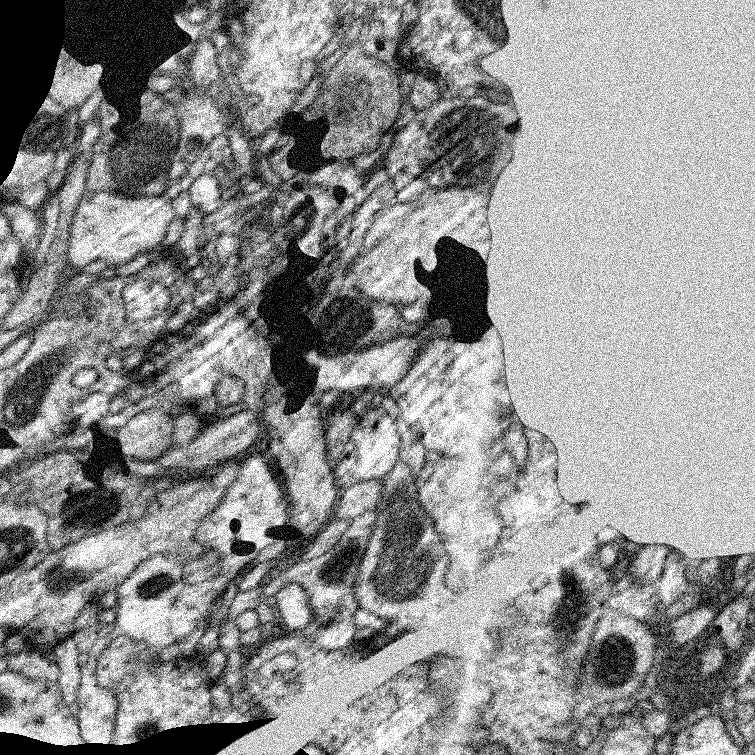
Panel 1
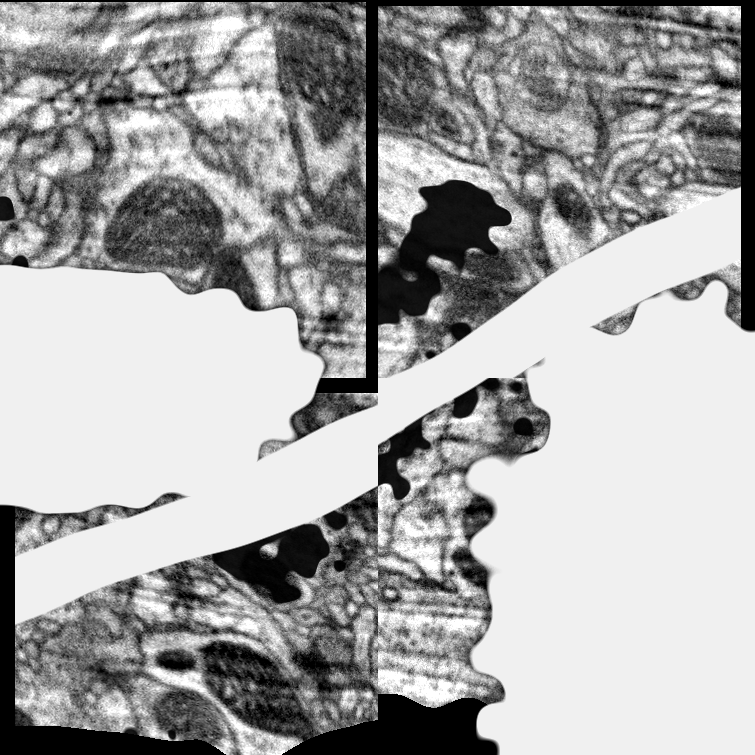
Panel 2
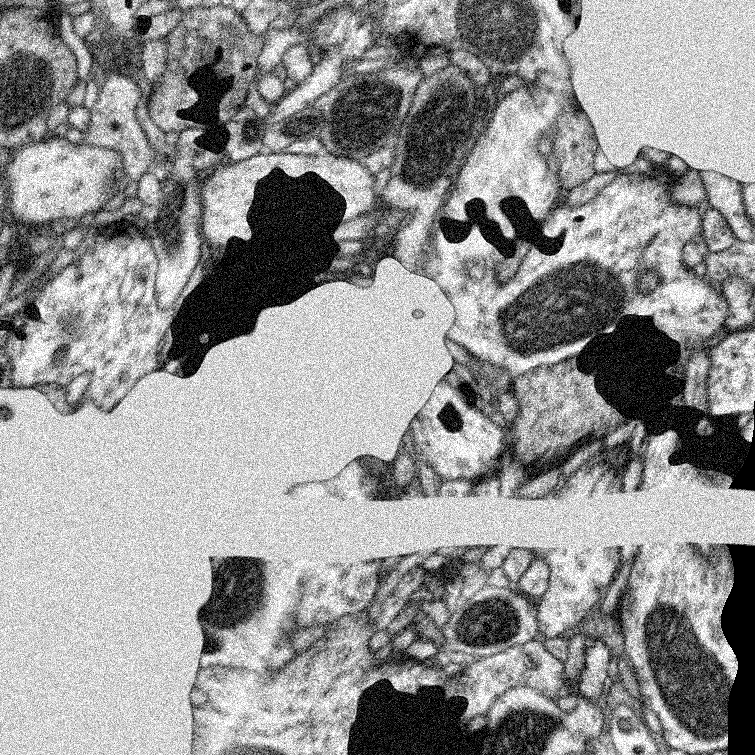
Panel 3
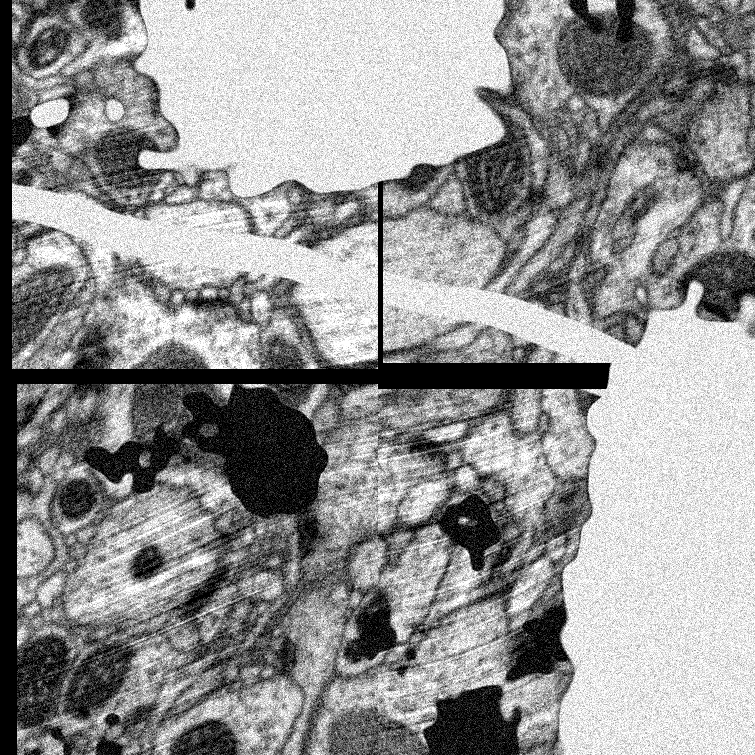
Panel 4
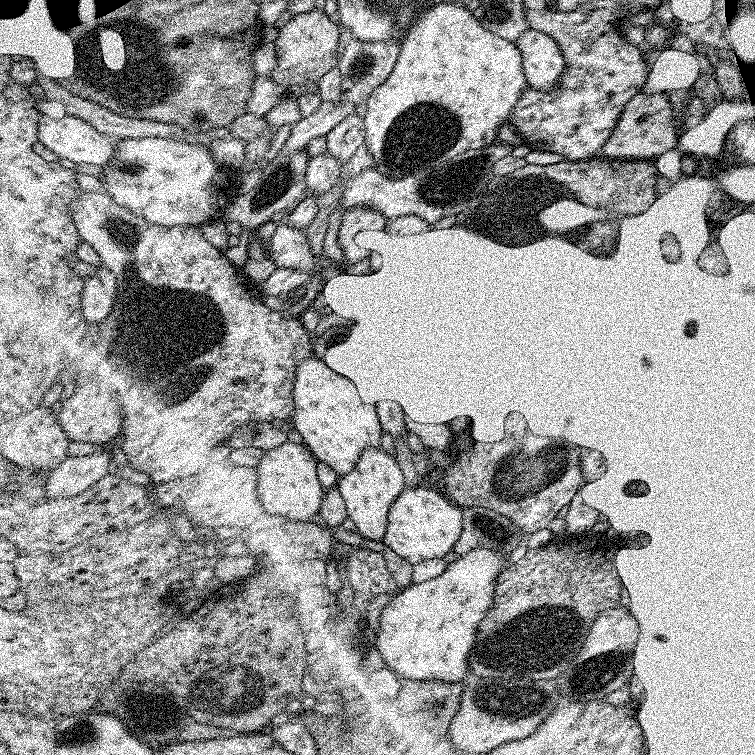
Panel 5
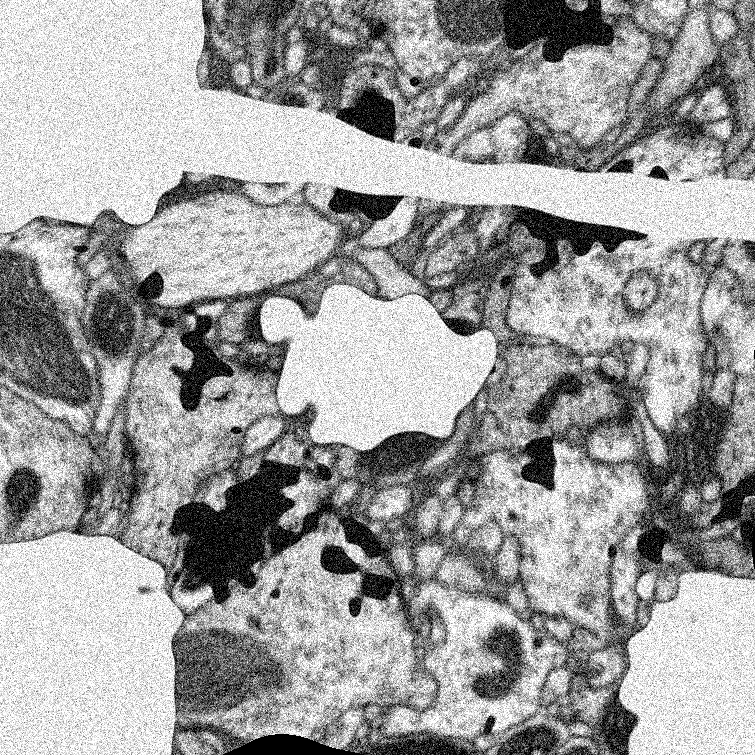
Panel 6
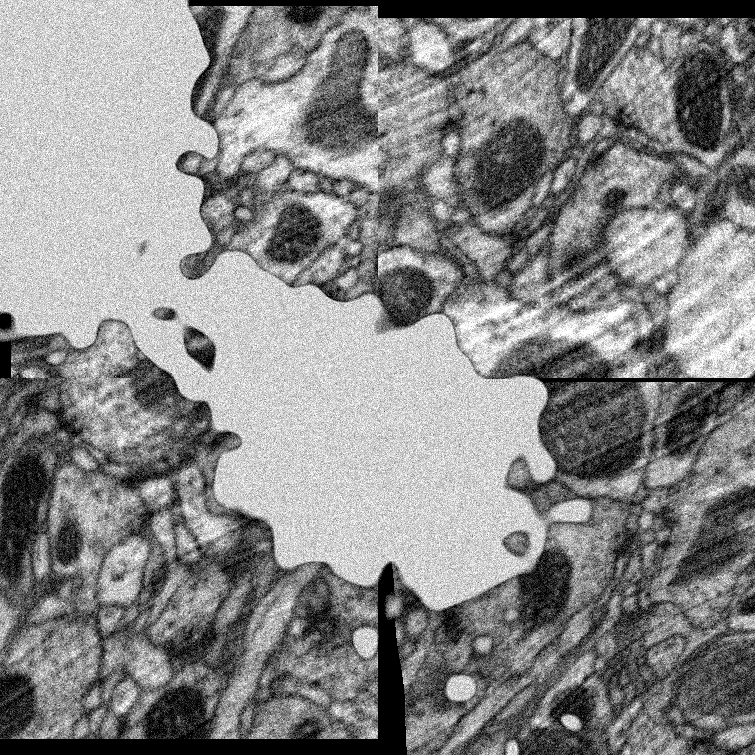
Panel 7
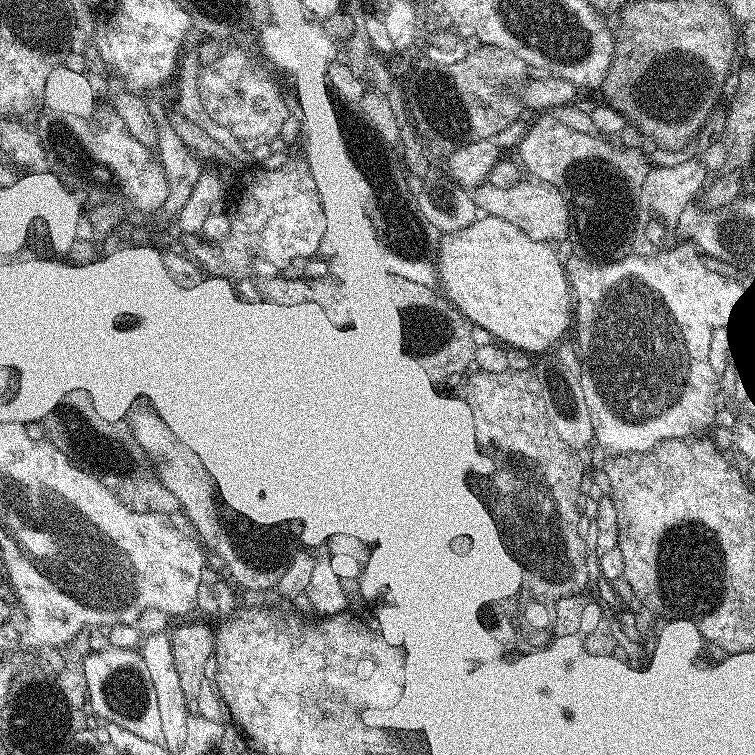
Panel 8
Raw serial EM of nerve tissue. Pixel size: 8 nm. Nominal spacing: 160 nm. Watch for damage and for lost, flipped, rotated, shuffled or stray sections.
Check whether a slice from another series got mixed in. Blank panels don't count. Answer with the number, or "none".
5

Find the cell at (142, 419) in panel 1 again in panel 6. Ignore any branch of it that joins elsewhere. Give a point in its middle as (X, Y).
(17, 492)

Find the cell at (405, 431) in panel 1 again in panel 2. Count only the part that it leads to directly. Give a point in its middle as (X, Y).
(430, 435)

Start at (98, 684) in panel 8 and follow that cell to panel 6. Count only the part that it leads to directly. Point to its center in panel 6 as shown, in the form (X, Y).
(491, 672)

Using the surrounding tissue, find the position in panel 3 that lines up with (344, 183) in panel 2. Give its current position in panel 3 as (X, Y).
(395, 219)

